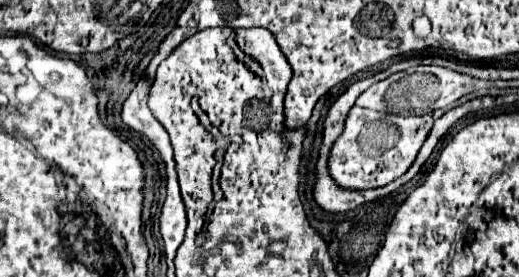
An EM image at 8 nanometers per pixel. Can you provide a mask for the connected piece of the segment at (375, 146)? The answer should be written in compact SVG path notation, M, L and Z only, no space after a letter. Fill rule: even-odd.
M353 106L349 110L339 140L331 148L327 162L329 176L333 176L333 182L347 190L373 190L387 186L409 170L433 122L435 118L431 114L395 116Z

